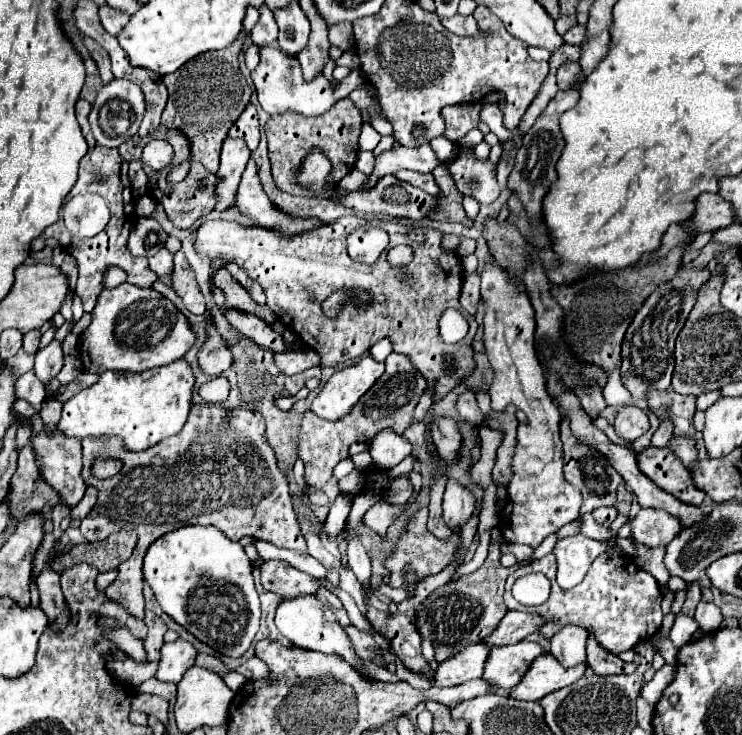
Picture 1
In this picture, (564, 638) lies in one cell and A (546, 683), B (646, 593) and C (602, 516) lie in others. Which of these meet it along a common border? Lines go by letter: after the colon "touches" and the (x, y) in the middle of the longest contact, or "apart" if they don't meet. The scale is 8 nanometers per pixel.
A: touches (563, 665)
B: touches (568, 625)
C: apart

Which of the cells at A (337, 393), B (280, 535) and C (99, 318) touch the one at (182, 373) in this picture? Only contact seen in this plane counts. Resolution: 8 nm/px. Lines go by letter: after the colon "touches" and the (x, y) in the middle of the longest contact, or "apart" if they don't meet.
A: apart
B: touches (144, 449)
C: touches (142, 371)

